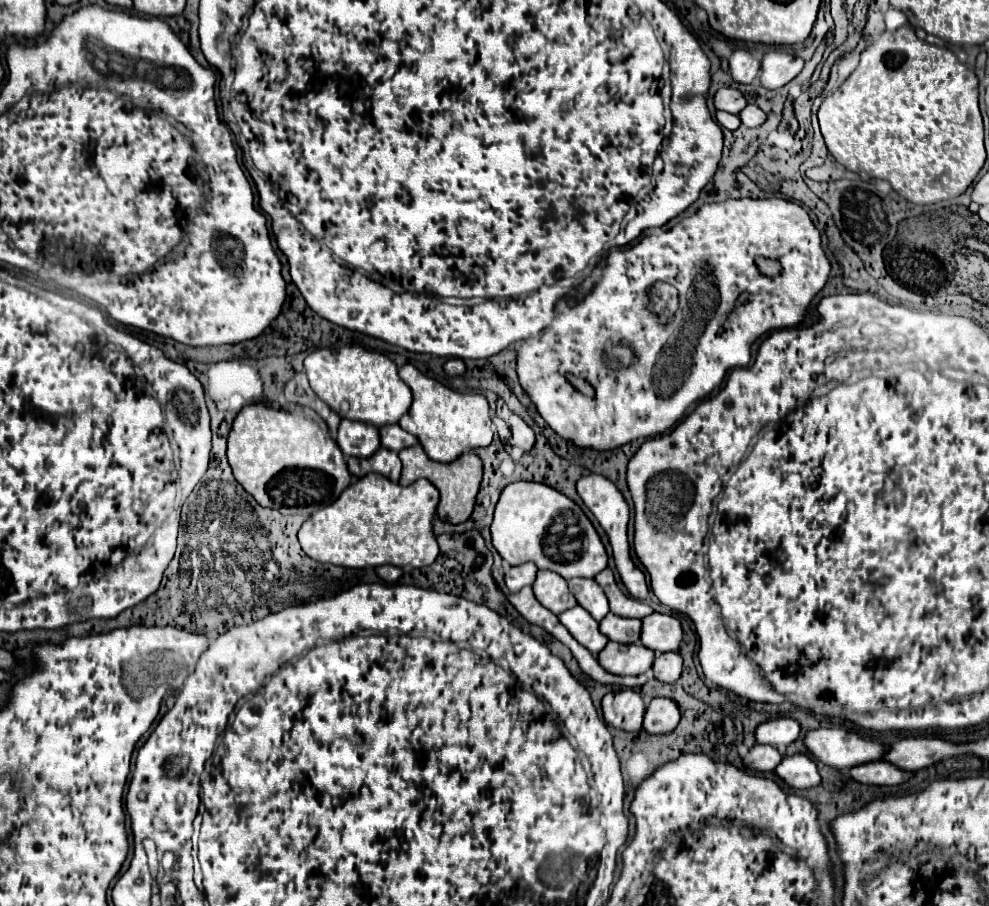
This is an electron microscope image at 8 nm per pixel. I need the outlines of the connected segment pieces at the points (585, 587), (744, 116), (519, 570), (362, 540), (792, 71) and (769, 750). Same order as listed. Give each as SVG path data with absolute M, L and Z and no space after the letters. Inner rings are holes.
M572 578L568 580L570 592L578 600L578 604L592 614L594 620L602 620L608 614L608 600L604 596L604 590L596 584L596 580L588 578Z
M748 104L738 116L740 116L742 124L748 126L748 128L758 128L758 126L762 126L766 122L766 114L754 104Z
M526 562L526 564L520 564L520 566L508 568L506 578L504 578L508 590L510 592L518 592L520 588L530 586L536 580L536 572L538 572L538 568L532 562Z
M368 474L364 478L360 478L356 484L350 484L342 496L332 502L330 506L324 506L320 510L316 510L300 528L298 532L298 538L300 538L300 546L302 550L316 562L330 562L330 564L336 564L336 566L344 566L344 568L366 568L366 566L382 566L382 564L394 564L394 566L400 566L400 568L422 568L422 566L430 566L436 556L438 556L438 544L436 544L436 536L432 532L432 518L434 518L434 512L436 512L436 506L438 506L438 490L428 482L428 480L416 480L414 484L402 488L400 484L394 484L390 482L388 478L380 476L380 474Z
M770 50L764 54L762 60L762 72L760 72L760 84L766 90L776 90L792 82L804 68L804 60L782 52L782 50Z
M760 746L750 750L750 754L744 758L744 762L754 770L774 770L782 762L782 754L772 746Z

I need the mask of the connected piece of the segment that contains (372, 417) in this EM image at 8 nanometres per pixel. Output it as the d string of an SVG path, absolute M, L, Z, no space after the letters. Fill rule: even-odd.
M362 346L322 348L304 360L304 368L316 396L340 418L360 420L380 428L398 424L400 416L404 416L412 404L410 388L400 380L396 364L380 352L370 352Z

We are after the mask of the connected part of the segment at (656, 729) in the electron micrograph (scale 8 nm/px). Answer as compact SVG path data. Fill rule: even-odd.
M654 698L644 716L644 730L650 734L672 732L680 722L680 710L670 698Z

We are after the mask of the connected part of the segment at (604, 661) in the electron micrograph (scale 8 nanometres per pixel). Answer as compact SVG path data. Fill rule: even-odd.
M608 642L608 646L598 654L598 662L612 674L624 676L640 676L652 668L652 660L656 654L644 644L616 644Z

